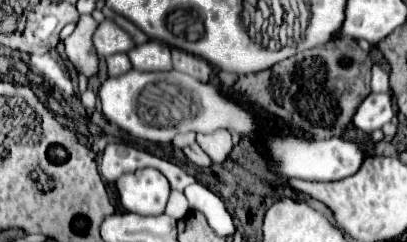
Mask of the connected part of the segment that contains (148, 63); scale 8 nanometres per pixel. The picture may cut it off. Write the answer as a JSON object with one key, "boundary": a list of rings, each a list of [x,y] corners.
{"boundary":[[[149,40],[127,52],[135,70],[153,72],[171,68],[171,48],[159,40]]]}

